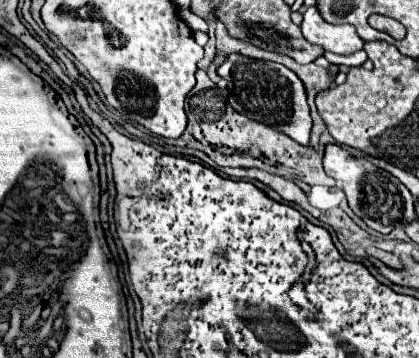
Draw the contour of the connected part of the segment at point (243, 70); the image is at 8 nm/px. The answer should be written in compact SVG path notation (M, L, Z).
M231 54L219 68L219 76L223 76L229 84L229 104L243 116L263 122L295 142L307 146L309 144L309 134L311 134L311 110L307 104L307 92L303 82L295 72L289 68L277 64L277 62L263 62L263 60L253 60L245 58L241 54Z

